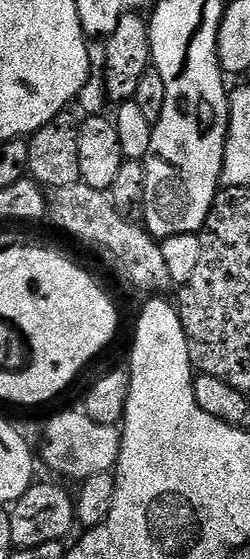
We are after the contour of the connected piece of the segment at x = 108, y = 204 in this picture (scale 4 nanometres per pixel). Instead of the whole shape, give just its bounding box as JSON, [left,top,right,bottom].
[49,182,173,294]

